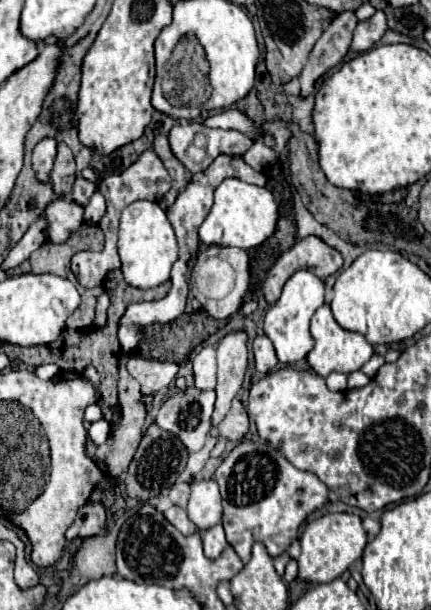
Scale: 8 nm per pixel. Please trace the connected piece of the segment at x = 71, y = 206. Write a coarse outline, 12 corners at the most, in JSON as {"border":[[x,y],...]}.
{"border":[[54,199],[44,217],[48,241],[64,243],[84,221],[84,207]]}

